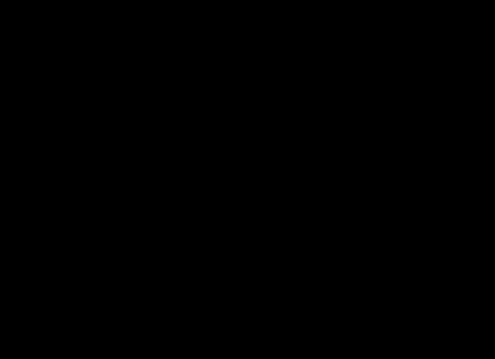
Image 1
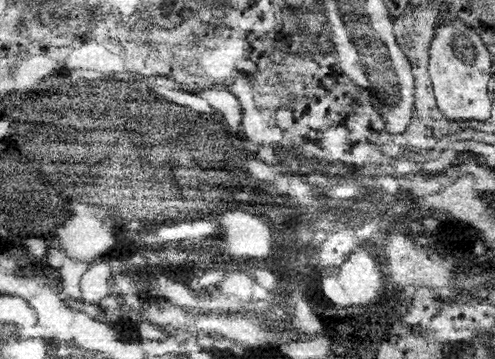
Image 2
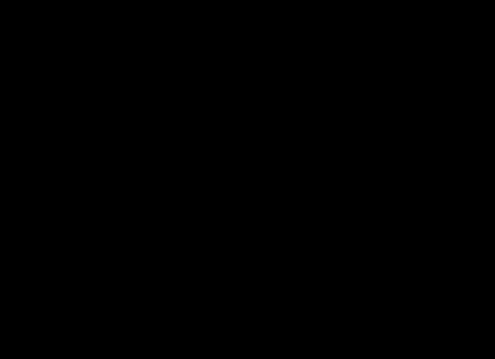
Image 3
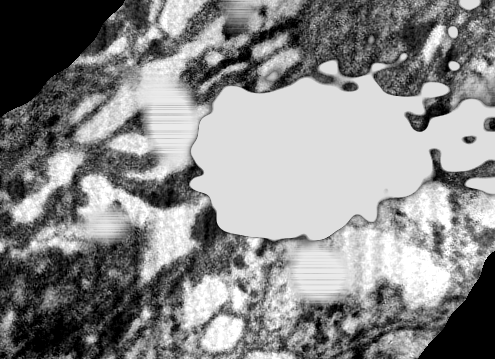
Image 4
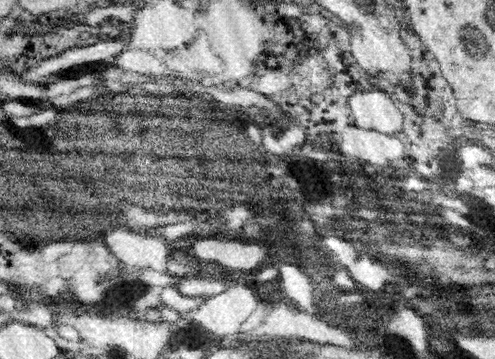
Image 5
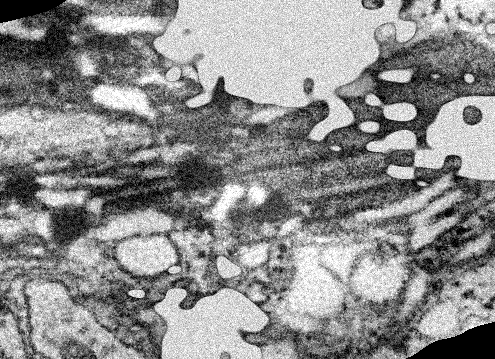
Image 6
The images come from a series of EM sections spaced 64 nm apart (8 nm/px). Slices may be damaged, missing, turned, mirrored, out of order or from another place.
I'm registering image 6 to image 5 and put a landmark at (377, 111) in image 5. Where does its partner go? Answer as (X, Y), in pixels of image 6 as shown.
(148, 258)

